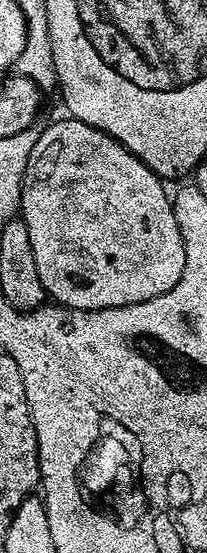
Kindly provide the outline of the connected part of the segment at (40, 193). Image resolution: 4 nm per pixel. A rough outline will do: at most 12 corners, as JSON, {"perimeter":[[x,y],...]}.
{"perimeter":[[62,116],[20,221],[69,310],[176,288],[186,241],[163,179]]}

